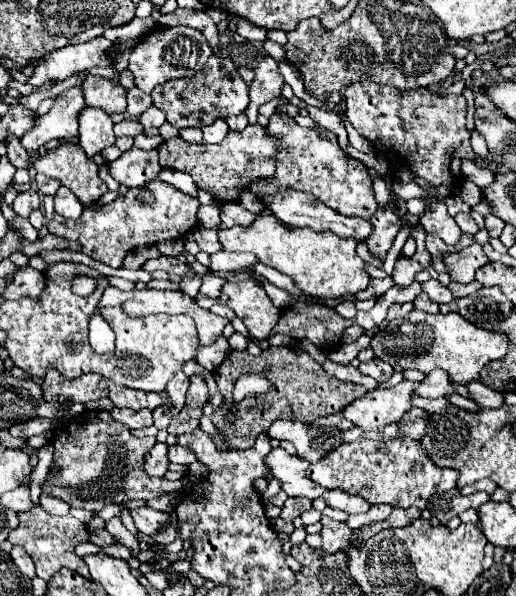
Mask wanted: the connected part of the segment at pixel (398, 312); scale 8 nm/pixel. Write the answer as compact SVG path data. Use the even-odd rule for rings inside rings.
M392 304L392 306L388 308L388 314L386 314L385 320L379 325L379 329L384 330L388 325L388 322L394 320L394 318L404 318L410 310L414 310L412 304Z

